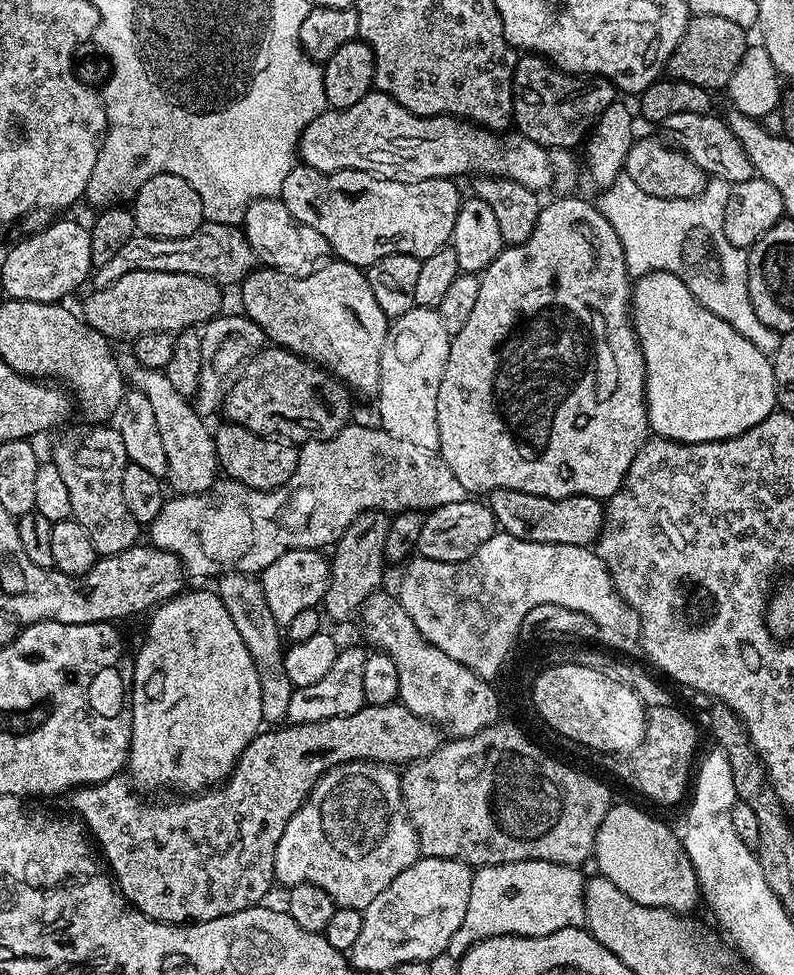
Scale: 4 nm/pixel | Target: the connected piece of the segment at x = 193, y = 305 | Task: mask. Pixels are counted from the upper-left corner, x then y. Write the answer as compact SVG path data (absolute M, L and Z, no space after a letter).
M130 270L130 274L122 274L122 278L118 278L118 282L110 282L110 286L92 290L92 293L84 300L84 312L82 311L82 318L94 330L98 330L103 336L109 338L115 338L115 336L135 338L142 334L154 334L155 332L170 332L175 334L177 332L184 332L187 328L203 326L207 324L208 321L213 320L215 316L221 315L222 308L220 308L220 303L223 302L224 296L220 292L223 292L221 285L215 284L213 280L207 280L201 276L195 276L194 274L178 274L177 272L163 272L162 270Z

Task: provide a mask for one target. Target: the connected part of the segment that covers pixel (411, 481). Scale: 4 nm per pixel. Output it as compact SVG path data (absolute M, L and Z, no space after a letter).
M349 423L337 436L328 440L308 441L299 449L296 469L290 479L272 492L259 492L237 480L217 479L216 483L199 494L176 494L165 499L158 518L150 526L151 543L175 554L184 564L185 573L192 576L219 577L225 572L259 574L274 558L282 558L290 550L314 548L324 550L335 545L340 536L363 512L377 510L423 512L433 508L469 499L468 493L454 478L450 466L436 452L410 446L402 438L394 438L379 426L367 428L364 424Z

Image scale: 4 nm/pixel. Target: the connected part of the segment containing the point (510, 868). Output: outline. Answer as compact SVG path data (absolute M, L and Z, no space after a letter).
M523 860L509 864L485 864L472 873L470 906L462 926L454 930L447 955L465 956L477 940L491 936L545 936L554 930L579 928L584 919L586 876L579 867L545 860Z

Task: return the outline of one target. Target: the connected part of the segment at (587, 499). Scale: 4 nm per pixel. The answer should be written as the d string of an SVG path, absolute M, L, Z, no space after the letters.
M494 490L487 493L486 503L493 512L499 531L526 542L554 542L566 546L592 546L600 538L604 528L605 505L593 496L571 496L570 498L542 498L538 494L526 494L522 490Z

